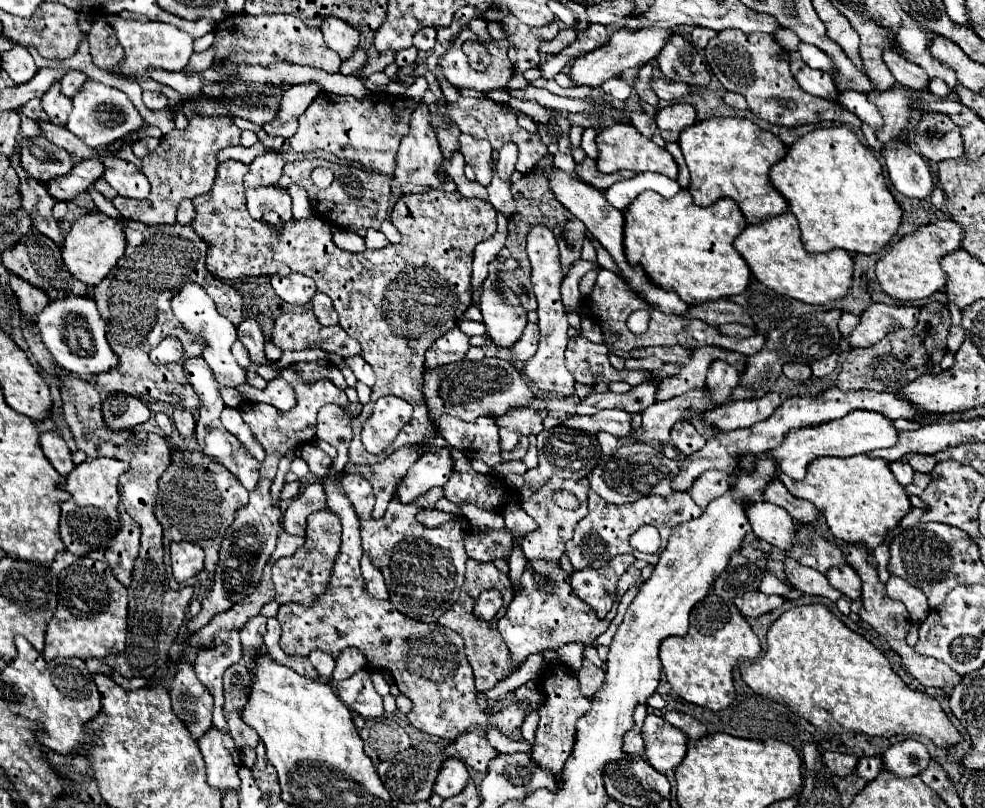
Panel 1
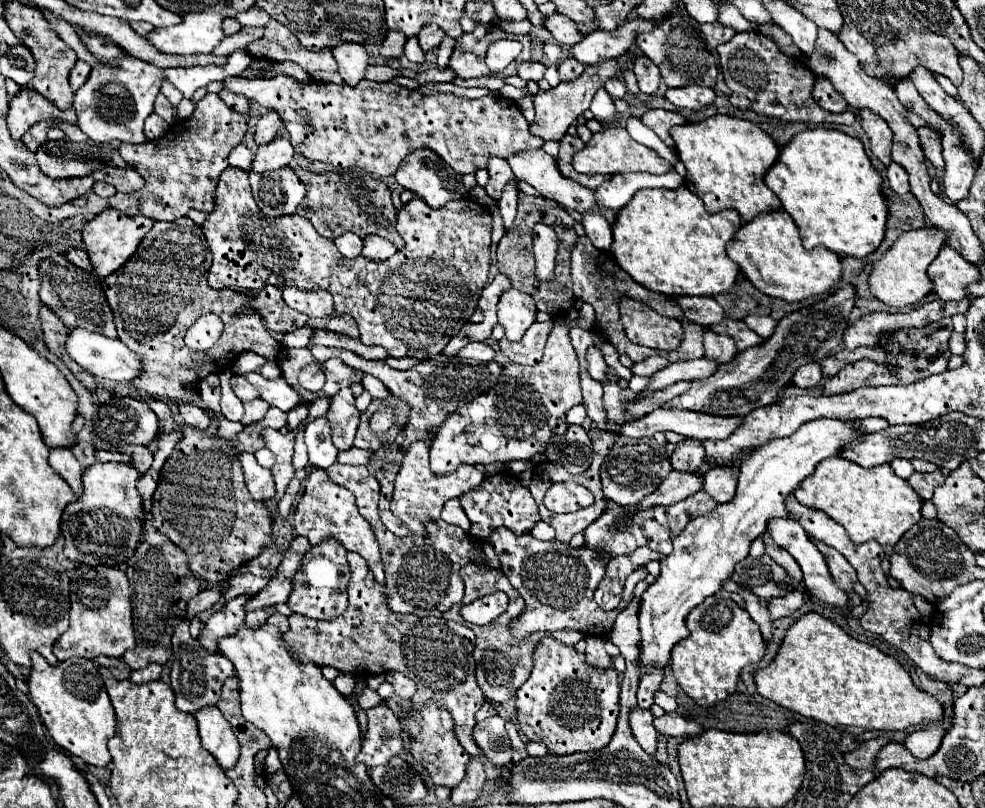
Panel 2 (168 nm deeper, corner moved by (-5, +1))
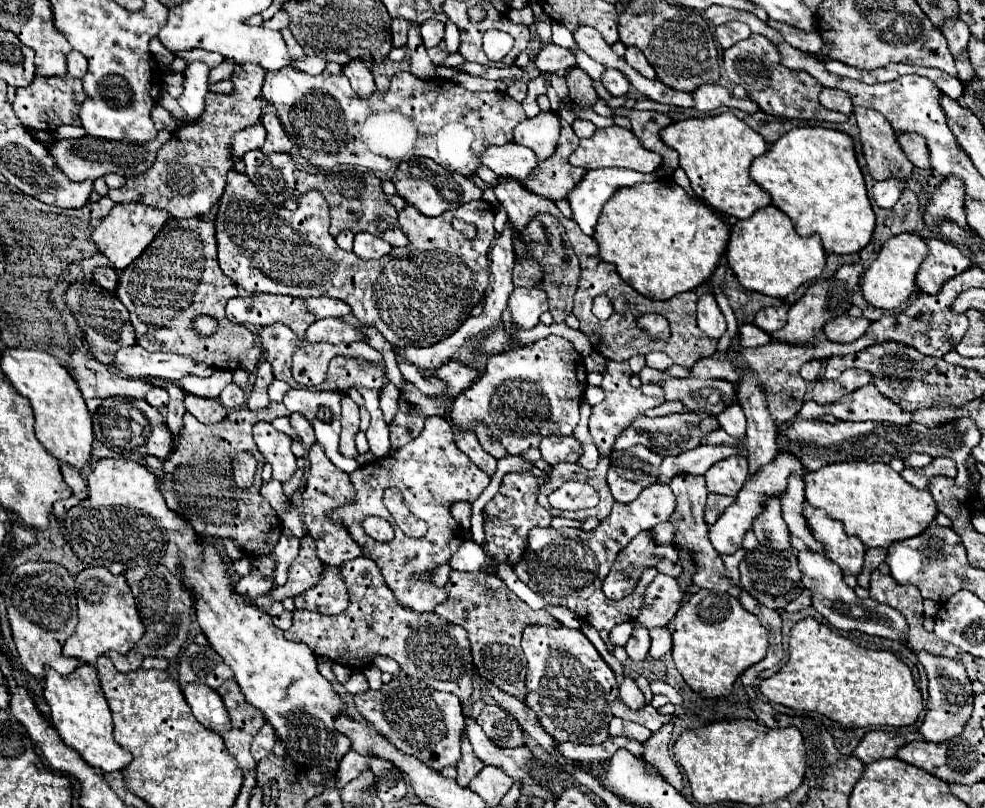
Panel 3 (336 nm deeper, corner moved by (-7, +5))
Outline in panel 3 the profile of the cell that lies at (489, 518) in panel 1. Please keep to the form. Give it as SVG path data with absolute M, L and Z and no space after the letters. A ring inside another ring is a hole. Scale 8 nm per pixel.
M647 486L637 500L629 504L615 502L611 514L599 522L599 526L591 532L577 530L577 528L533 528L529 532L529 546L523 554L521 562L515 566L515 574L521 582L525 582L535 592L541 592L545 600L553 604L567 604L569 610L573 610L583 622L595 626L603 642L609 644L609 652L613 652L613 644L609 640L611 628L623 622L629 622L637 618L641 608L645 606L645 590L649 582L653 580L653 568L649 568L643 576L633 594L621 598L621 600L609 600L601 584L605 576L611 570L611 564L621 548L625 548L633 536L637 536L643 530L655 528L659 522L669 520L669 514L673 514L673 492L669 486Z

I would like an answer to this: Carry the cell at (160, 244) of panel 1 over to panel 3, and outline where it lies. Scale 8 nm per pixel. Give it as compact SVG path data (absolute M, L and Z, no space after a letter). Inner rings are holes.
M171 218L153 244L121 272L117 288L117 298L129 308L137 330L137 344L145 350L171 350L203 362L219 362L219 368L231 372L245 370L253 374L261 360L257 338L247 326L233 324L225 316L225 306L235 296L235 284L225 278L217 262L215 224L201 218ZM201 314L215 318L219 324L219 330L211 336L197 334L191 326Z

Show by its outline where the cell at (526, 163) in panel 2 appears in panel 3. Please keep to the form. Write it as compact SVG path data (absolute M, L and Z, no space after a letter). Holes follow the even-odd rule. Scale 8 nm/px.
M513 142L485 150L479 160L483 166L489 166L497 176L529 178L533 168L537 168L535 154L529 148L517 146Z

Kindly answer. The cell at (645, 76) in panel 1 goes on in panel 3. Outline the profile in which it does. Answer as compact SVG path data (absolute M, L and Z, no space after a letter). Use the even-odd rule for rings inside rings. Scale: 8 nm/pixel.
M627 46L627 52L625 52L625 60L641 74L645 74L647 78L655 78L655 70L653 66L649 66L647 58L641 54L641 50L637 50L635 46Z

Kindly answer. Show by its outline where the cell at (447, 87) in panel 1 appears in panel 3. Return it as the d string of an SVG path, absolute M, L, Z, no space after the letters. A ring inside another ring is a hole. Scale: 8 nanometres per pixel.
M447 20L445 22L445 46L447 46L447 52L457 52L457 48L459 48L459 30L457 30L457 26L451 22L451 20Z

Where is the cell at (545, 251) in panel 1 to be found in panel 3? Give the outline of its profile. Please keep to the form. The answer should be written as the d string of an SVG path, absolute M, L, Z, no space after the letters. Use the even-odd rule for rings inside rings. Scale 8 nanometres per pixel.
M547 336L529 346L517 348L509 354L491 356L481 376L469 388L457 394L451 414L457 426L465 426L471 430L477 418L485 418L485 422L493 426L493 434L501 438L505 450L509 454L521 454L527 448L533 448L533 446L537 448L541 438L549 434L573 434L579 422L579 400L587 388L585 376L587 374L583 368L583 356L573 348L573 344L559 336Z

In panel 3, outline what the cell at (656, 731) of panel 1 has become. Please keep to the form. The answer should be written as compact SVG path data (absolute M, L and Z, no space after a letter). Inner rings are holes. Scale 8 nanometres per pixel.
M623 678L623 684L619 686L619 696L623 698L623 702L629 706L629 708L641 708L645 704L645 698L643 698L643 692L639 690L639 686L635 684L633 678Z

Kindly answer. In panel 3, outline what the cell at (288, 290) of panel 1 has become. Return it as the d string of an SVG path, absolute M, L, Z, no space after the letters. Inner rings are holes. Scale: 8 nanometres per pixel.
M307 298L305 300L311 314L315 314L317 318L325 318L325 316L347 316L351 314L351 306L341 302L341 300L333 300L333 298Z

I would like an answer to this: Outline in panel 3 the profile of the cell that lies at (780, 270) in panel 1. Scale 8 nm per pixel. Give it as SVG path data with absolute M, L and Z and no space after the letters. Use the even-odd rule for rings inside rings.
M765 206L751 218L737 220L731 226L725 256L745 290L755 290L773 298L783 298L795 292L801 284L819 278L825 266L825 250L817 234L801 238L789 216L775 206Z

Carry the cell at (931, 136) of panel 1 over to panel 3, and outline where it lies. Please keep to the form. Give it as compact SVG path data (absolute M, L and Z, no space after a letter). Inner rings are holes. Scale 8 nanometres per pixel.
M897 134L897 144L913 166L929 168L929 150L925 150L925 138L919 134Z

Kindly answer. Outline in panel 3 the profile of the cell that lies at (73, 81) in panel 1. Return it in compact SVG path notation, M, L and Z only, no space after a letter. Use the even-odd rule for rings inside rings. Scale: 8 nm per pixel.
M71 50L67 54L67 72L75 78L83 78L87 74L87 58L81 52Z

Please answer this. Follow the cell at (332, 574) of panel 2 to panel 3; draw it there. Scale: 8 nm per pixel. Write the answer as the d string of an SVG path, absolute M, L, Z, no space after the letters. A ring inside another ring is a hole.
M327 566L321 582L307 590L305 594L295 596L297 610L315 610L321 614L341 614L349 604L349 594L345 580L339 574L339 568Z

